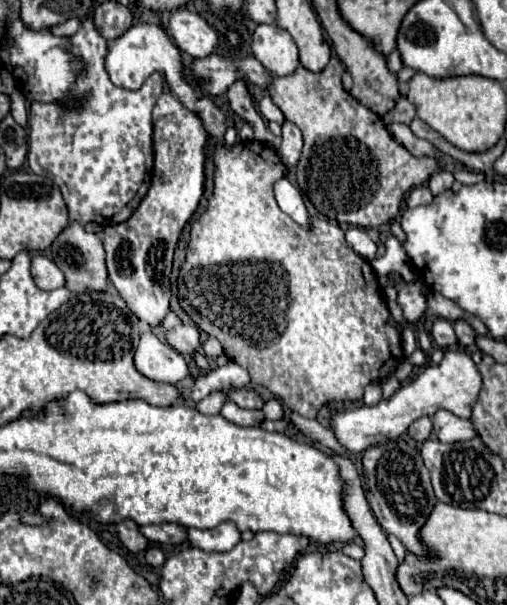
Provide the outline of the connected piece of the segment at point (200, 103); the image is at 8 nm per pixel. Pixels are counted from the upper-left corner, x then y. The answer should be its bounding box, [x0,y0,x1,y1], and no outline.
[107,24,233,144]

